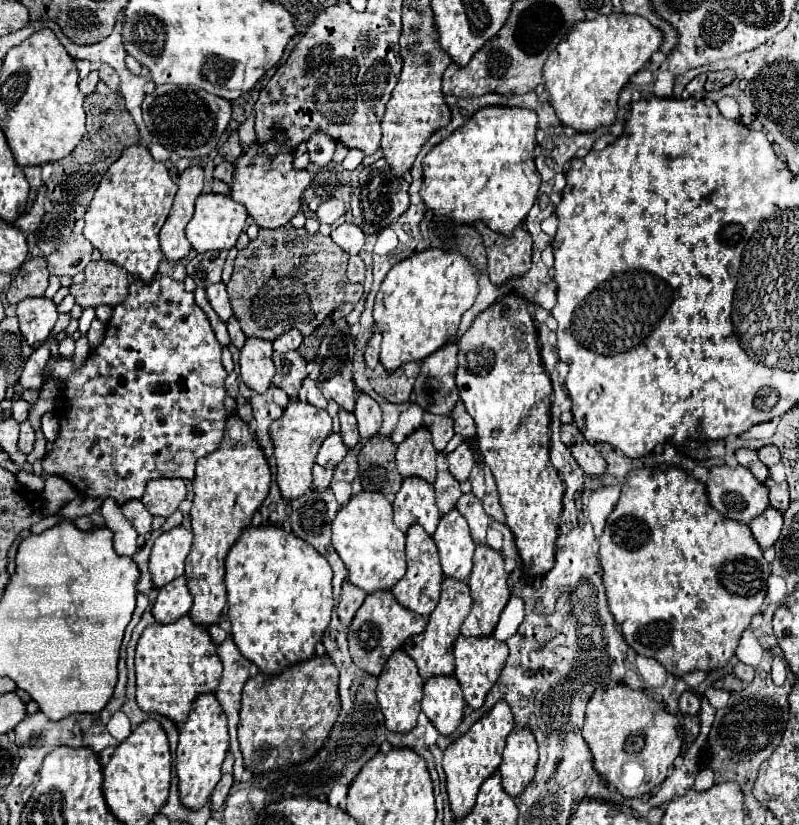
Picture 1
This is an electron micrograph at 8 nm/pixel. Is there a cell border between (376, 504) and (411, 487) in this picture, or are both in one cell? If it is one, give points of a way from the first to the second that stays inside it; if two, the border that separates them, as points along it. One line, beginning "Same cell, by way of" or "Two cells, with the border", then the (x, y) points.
Two cells, with the border (392, 500), (394, 524), (396, 524), (396, 526), (400, 530), (402, 530), (402, 532), (405, 533)

